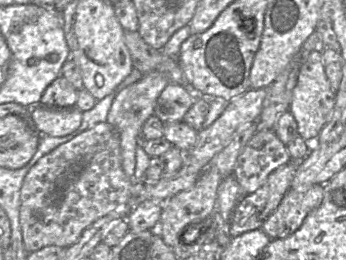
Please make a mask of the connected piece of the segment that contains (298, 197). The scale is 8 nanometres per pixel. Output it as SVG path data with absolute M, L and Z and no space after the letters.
M323 185L305 191L289 189L276 210L264 221L261 230L271 239L285 238L300 228L307 215L323 201Z

